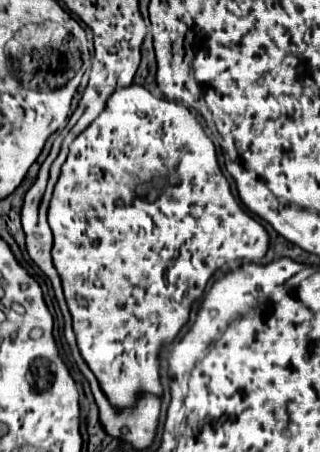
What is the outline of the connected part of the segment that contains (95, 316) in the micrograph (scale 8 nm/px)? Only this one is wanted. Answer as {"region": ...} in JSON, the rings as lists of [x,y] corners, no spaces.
{"region":[[[130,85],[130,87],[116,89],[114,95],[108,99],[104,113],[100,113],[100,117],[96,121],[92,121],[90,127],[86,127],[72,141],[68,159],[62,165],[62,175],[56,183],[56,189],[54,189],[54,195],[52,195],[52,201],[50,201],[48,223],[50,223],[52,233],[54,233],[52,259],[54,259],[54,265],[60,273],[60,277],[62,277],[62,287],[64,287],[64,295],[66,295],[66,301],[68,301],[68,309],[72,313],[72,323],[74,323],[74,333],[76,333],[76,339],[78,339],[80,353],[82,353],[84,361],[88,363],[88,367],[98,377],[102,391],[108,395],[108,399],[116,407],[132,405],[136,393],[140,393],[140,391],[148,391],[148,393],[154,393],[154,395],[162,393],[158,349],[162,345],[166,345],[168,341],[172,341],[176,337],[176,333],[180,331],[180,327],[188,321],[190,305],[192,305],[194,299],[198,299],[204,293],[204,287],[206,287],[206,281],[210,279],[210,275],[218,267],[222,267],[226,261],[232,261],[232,259],[260,261],[268,251],[268,233],[266,233],[266,229],[256,219],[252,219],[238,205],[238,201],[234,199],[234,195],[230,191],[230,185],[228,185],[226,177],[220,171],[218,157],[216,157],[216,147],[204,135],[198,119],[182,105],[176,105],[176,103],[170,103],[170,101],[164,101],[164,99],[156,99],[142,85]]]}

